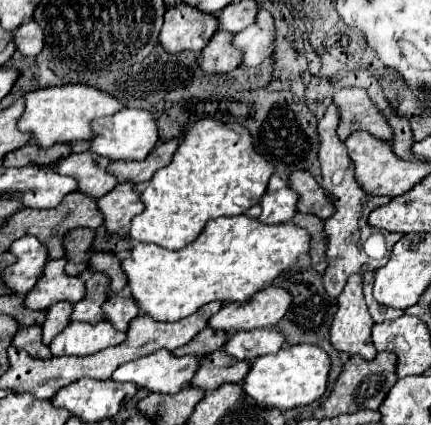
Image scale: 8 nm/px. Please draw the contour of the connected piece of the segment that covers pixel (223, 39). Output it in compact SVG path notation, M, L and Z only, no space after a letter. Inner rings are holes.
M219 29L199 55L199 65L207 73L227 73L243 63L241 51L233 45L233 33Z

